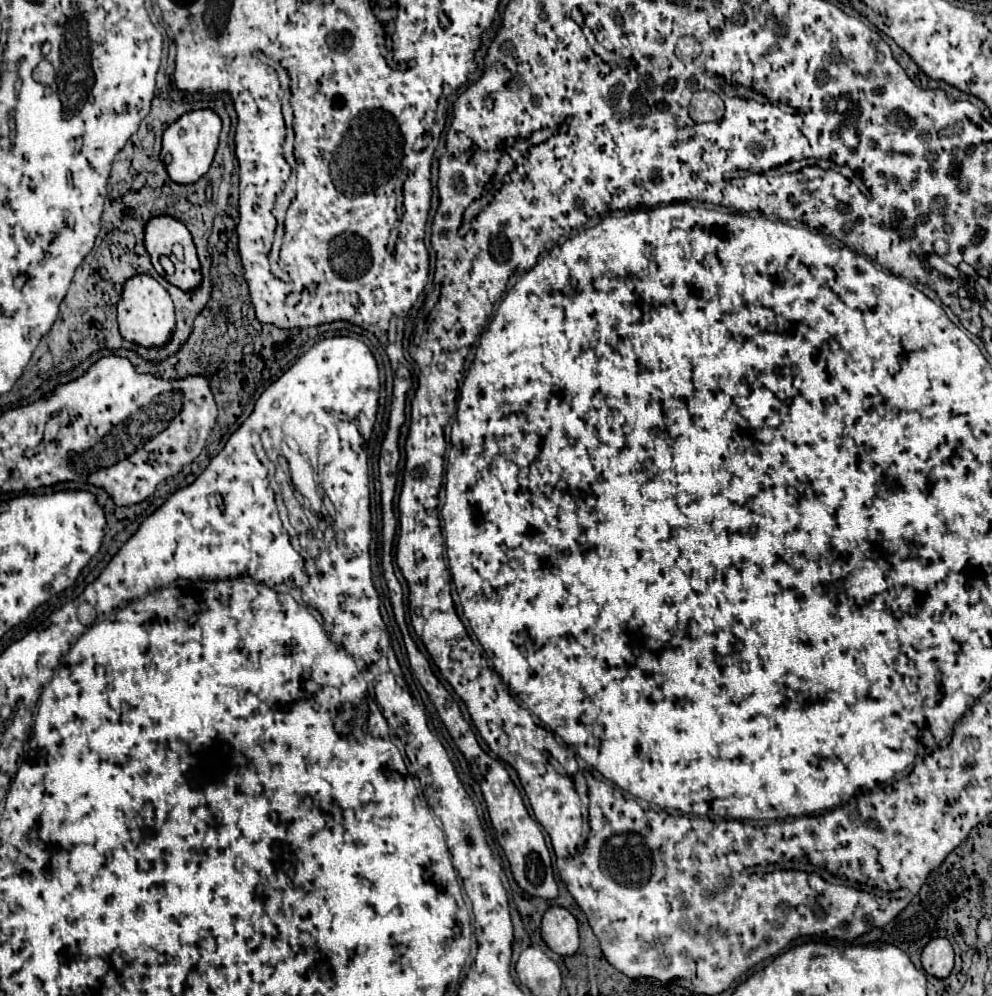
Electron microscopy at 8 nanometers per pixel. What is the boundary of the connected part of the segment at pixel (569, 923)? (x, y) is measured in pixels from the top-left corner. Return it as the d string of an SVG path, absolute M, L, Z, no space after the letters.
M551 905L541 923L541 937L559 955L573 955L579 947L577 919L563 907Z

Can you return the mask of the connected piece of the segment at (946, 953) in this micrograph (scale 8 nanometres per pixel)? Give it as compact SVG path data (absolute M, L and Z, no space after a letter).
M943 937L931 939L921 953L921 963L929 975L933 975L937 979L949 977L949 973L953 969L953 947L951 947L951 943Z

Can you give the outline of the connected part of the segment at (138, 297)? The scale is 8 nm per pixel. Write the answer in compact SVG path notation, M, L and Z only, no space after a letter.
M145 273L133 275L123 285L123 293L117 303L117 321L119 331L125 339L135 341L143 347L161 347L167 343L167 337L171 337L171 329L175 329L173 301L153 277Z

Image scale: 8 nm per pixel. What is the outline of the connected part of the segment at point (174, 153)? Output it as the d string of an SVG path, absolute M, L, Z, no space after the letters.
M201 109L201 111L185 113L183 117L177 119L177 123L173 123L163 133L161 161L163 161L169 177L175 183L179 183L179 185L195 183L209 171L209 167L213 163L215 149L217 149L219 131L221 131L221 119L217 117L217 113L211 109Z

